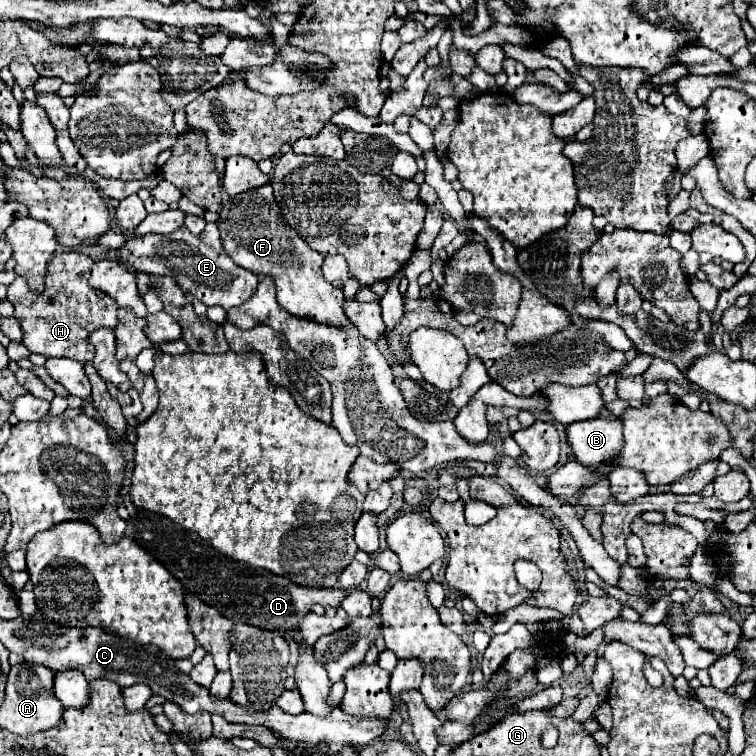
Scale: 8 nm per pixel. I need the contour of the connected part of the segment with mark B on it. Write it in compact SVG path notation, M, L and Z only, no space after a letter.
M606 409L598 419L572 423L566 427L566 435L574 457L582 465L606 475L612 469L608 461L618 455L622 447L622 421Z

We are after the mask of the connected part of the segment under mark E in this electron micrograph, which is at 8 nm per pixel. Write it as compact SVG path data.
M208 223L198 237L190 235L186 227L180 227L178 231L168 235L150 233L134 237L128 239L128 243L122 249L118 249L118 253L120 259L134 271L146 271L150 275L172 275L172 277L186 275L186 281L180 281L180 285L186 289L186 293L198 297L208 307L220 305L226 311L238 307L252 297L258 285L256 273L236 267L236 263L226 255L220 241L220 231L214 223Z

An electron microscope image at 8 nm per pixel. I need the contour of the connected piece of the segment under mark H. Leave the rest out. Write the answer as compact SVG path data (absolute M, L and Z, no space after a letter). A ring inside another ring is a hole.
M60 253L52 259L52 263L58 263L58 273L48 275L46 289L42 293L30 291L26 279L22 277L16 277L16 281L8 287L8 301L14 305L14 317L24 331L22 341L32 353L40 353L44 357L68 357L80 363L92 361L94 347L88 343L88 335L100 327L114 329L118 323L118 305L102 291L94 291L88 285L90 259L86 255L78 257L76 253Z

